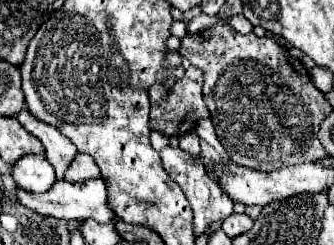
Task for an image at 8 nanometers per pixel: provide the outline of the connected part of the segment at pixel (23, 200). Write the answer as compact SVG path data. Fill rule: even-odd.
M102 178L96 180L84 180L78 184L70 184L70 182L56 182L52 184L52 188L48 192L42 194L34 194L34 192L24 192L22 188L16 188L16 198L20 200L20 204L24 204L26 208L38 212L38 214L46 214L46 216L54 216L54 218L64 218L64 220L86 220L86 218L94 218L100 224L106 224L110 220L114 220L114 212L108 208L106 204L106 186Z

